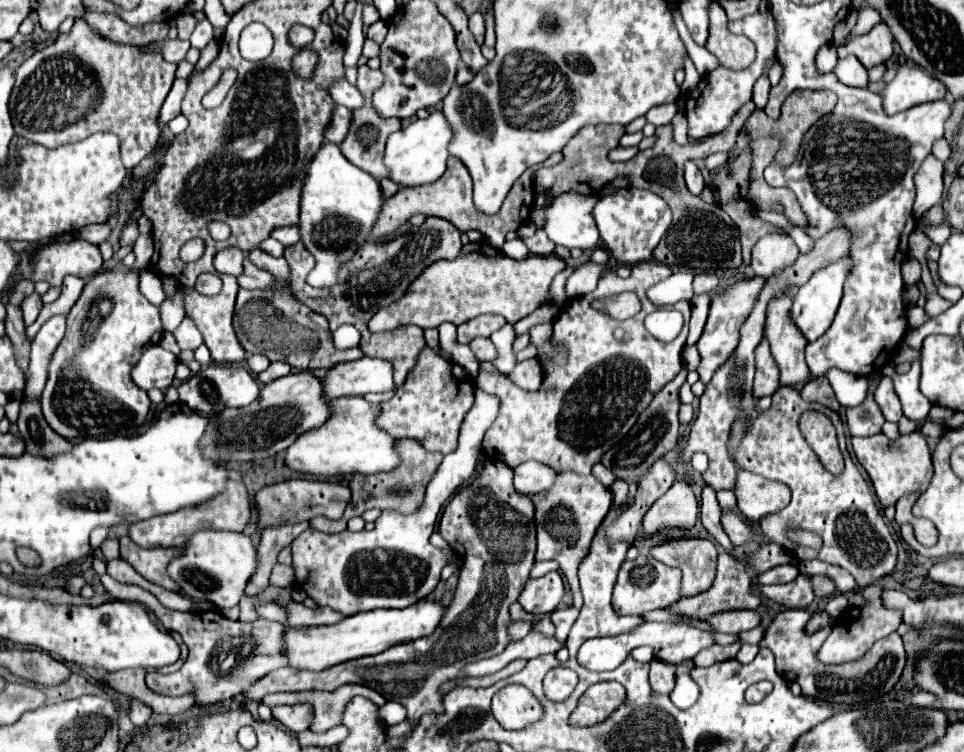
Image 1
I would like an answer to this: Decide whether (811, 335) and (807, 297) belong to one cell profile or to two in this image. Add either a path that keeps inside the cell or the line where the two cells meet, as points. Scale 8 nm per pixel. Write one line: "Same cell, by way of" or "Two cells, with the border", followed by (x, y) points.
Same cell, by way of (813, 330)

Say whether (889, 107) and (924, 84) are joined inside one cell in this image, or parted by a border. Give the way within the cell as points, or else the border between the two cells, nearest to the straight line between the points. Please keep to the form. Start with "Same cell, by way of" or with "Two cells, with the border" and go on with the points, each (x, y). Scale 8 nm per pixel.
Same cell, by way of (903, 91)

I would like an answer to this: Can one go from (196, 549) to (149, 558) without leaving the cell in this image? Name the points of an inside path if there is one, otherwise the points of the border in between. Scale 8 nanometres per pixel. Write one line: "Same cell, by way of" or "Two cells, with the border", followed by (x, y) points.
Two cells, with the border (182, 593), (180, 585), (168, 573), (168, 567), (174, 559), (181, 557), (183, 548)

